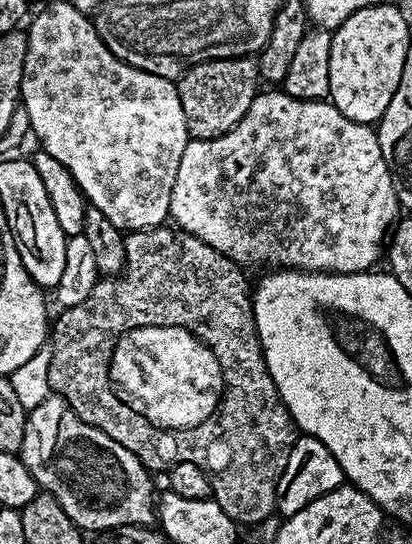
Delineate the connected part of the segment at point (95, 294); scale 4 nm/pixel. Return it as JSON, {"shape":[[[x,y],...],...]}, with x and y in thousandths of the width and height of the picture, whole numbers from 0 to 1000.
{"shape":[[[388,415],[381,419],[345,419],[337,426],[308,426],[299,436],[303,445],[303,482],[299,485],[299,496],[286,507],[265,507],[257,511],[243,511],[231,517],[226,533],[216,533],[216,548],[206,548],[206,555],[187,555],[187,563],[167,563],[165,566],[150,568],[141,577],[143,583],[131,583],[129,594],[119,603],[119,638],[124,643],[124,656],[119,658],[119,710],[124,711],[126,722],[138,728],[153,728],[158,739],[167,739],[167,746],[187,761],[187,768],[197,768],[197,776],[206,776],[216,783],[226,783],[235,790],[245,790],[245,798],[265,798],[265,805],[274,805],[274,813],[294,813],[294,820],[303,820],[303,827],[316,831],[340,833],[340,824],[376,824],[386,816],[386,801],[391,801],[391,789],[379,779],[367,779],[345,765],[333,761],[313,744],[301,743],[289,733],[282,719],[269,710],[269,645],[279,640],[279,629],[289,623],[291,616],[308,608],[311,603],[350,603],[352,599],[432,599],[432,603],[447,603],[459,607],[473,619],[481,621],[488,631],[512,638],[517,651],[527,658],[527,665],[536,667],[536,654],[541,662],[580,662],[580,676],[612,676],[609,688],[619,684],[619,676],[629,676],[629,688],[633,695],[624,695],[624,761],[633,761],[633,801],[643,801],[648,809],[648,849],[638,838],[629,838],[629,849],[633,857],[648,864],[648,882],[624,882],[619,879],[585,879],[585,857],[561,857],[561,864],[546,871],[546,879],[512,879],[512,901],[575,901],[570,912],[519,912],[517,917],[529,923],[536,930],[536,938],[546,938],[546,945],[556,945],[561,956],[573,958],[578,949],[595,949],[595,930],[619,930],[619,934],[633,934],[633,926],[653,926],[653,938],[667,941],[667,910],[672,908],[672,886],[682,879],[682,871],[692,864],[692,849],[701,849],[701,835],[711,827],[721,807],[721,794],[709,785],[711,774],[701,754],[687,744],[687,735],[677,728],[677,719],[667,715],[667,704],[663,695],[653,688],[648,669],[638,664],[638,638],[629,634],[629,616],[619,605],[619,577],[614,572],[614,544],[604,535],[604,522],[590,517],[590,507],[578,491],[563,480],[553,478],[549,471],[541,471],[517,452],[500,449],[488,438],[478,438],[468,426],[449,426],[432,415]]]}

